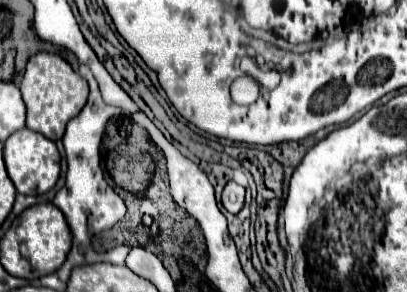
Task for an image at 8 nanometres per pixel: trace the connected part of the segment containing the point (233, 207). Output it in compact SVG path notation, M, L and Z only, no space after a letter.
M231 180L223 188L223 194L221 194L221 202L223 202L225 210L229 210L231 214L239 214L239 210L243 208L243 200L245 200L245 188Z

